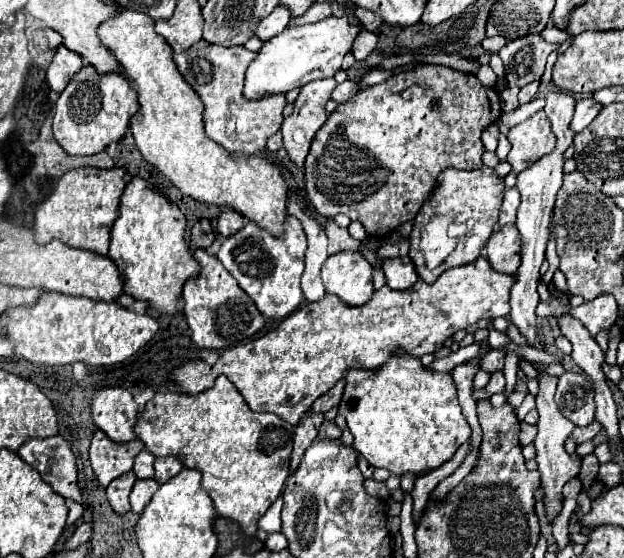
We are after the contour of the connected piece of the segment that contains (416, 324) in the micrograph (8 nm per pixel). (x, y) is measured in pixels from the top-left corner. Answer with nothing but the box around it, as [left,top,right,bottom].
[171,257,515,427]

